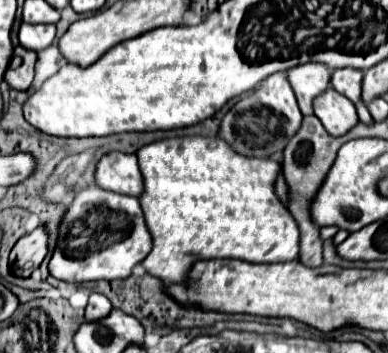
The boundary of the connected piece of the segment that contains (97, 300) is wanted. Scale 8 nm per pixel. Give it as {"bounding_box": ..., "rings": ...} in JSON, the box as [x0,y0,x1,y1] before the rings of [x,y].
{"bounding_box":[85,293,111,323],"rings":[[[91,293],[89,297],[89,305],[85,309],[85,321],[93,323],[95,319],[105,319],[111,313],[111,301],[105,295],[99,293]]]}

